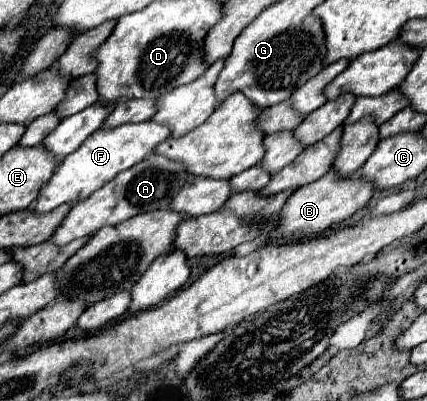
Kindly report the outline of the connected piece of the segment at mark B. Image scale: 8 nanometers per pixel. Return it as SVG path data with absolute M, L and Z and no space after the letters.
M327 172L323 178L315 180L313 184L307 184L291 194L291 198L285 202L277 232L281 242L297 242L303 238L313 238L325 232L327 228L341 224L343 220L351 218L357 210L361 210L373 196L371 184L357 180L357 178L345 178L345 180L335 180L335 172Z

